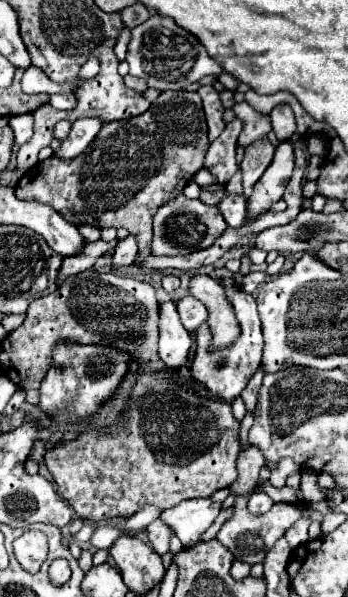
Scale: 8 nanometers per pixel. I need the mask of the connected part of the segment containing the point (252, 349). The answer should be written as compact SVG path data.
M231 286L225 288L227 296L235 308L235 314L239 318L239 326L241 326L241 336L237 338L237 342L231 348L223 348L217 352L209 352L209 342L211 342L211 330L207 324L203 324L197 330L197 354L193 358L193 366L191 366L191 374L195 380L199 380L201 384L205 384L209 388L209 392L219 392L219 396L223 400L233 400L237 398L243 388L247 386L247 382L251 380L251 376L257 372L259 362L261 362L261 350L263 350L263 334L261 334L261 326L259 326L259 314L257 314L257 302L251 294L243 292L239 286Z

